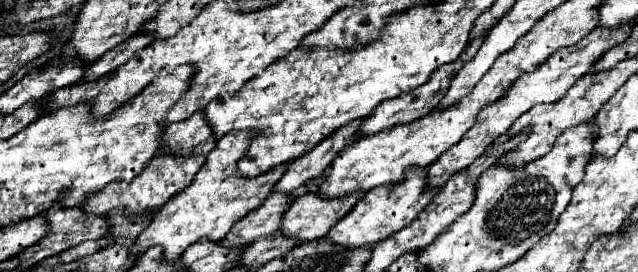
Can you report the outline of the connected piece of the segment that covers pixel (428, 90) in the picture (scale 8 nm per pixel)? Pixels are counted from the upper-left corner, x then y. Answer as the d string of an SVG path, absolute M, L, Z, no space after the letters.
M486 29L482 35L474 37L472 43L462 51L462 55L460 55L454 63L450 63L450 65L442 65L438 71L434 71L434 75L432 75L422 87L418 87L418 91L410 91L410 93L406 93L406 95L400 95L398 99L388 99L388 101L380 103L380 105L376 107L374 115L370 115L368 119L364 119L364 123L362 123L362 127L360 127L360 135L374 135L374 133L386 131L386 129L390 129L390 127L394 127L394 125L410 123L410 121L420 119L420 117L428 115L430 111L434 111L434 109L438 107L438 103L442 101L442 97L446 95L446 91L450 89L450 81L452 81L452 77L462 69L462 65L464 65L470 57L474 57L474 55L478 53L478 49L480 49L480 45L482 45L482 39L484 39L486 35L488 35L488 29Z

